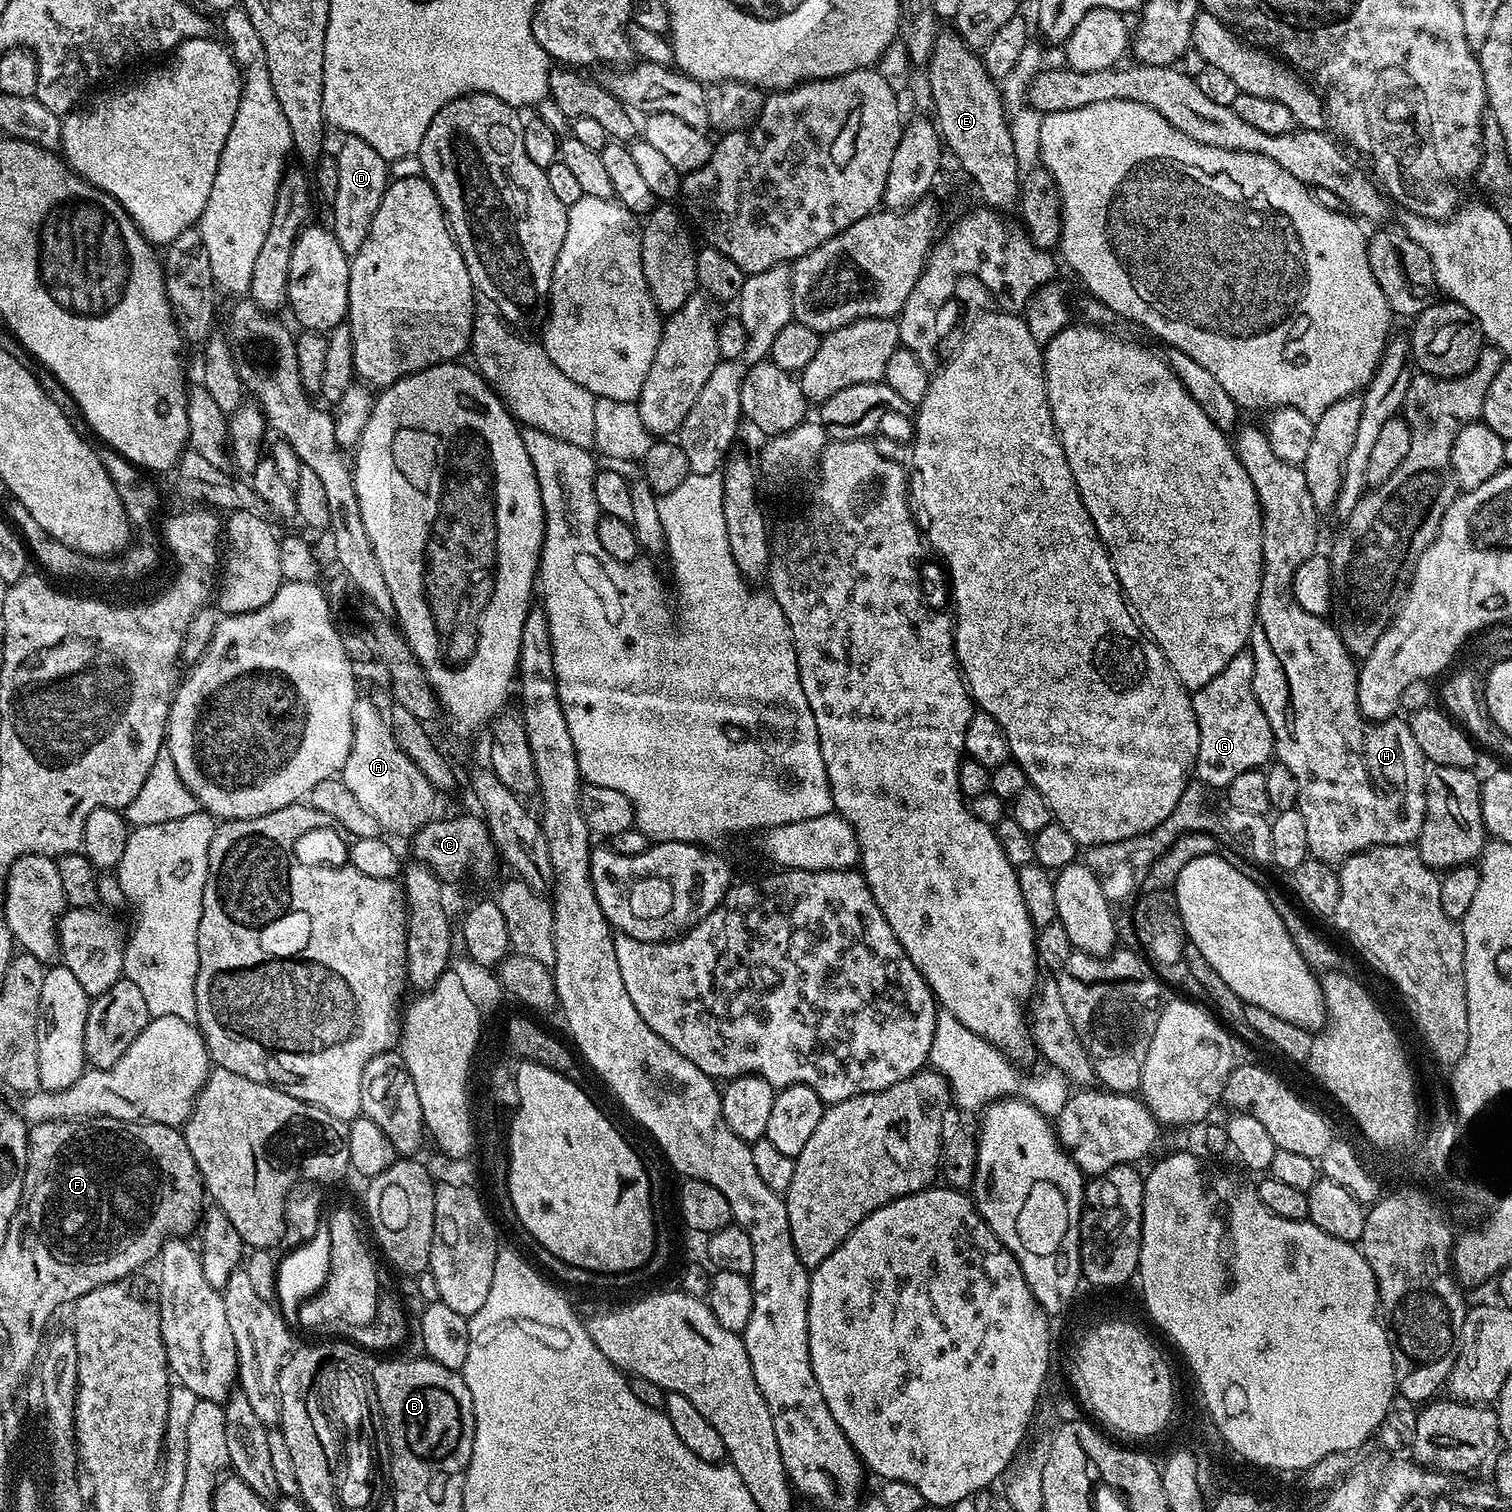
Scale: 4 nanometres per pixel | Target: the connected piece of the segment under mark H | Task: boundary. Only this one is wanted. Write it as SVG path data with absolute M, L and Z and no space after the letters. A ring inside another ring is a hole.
M1248 424L1244 429L1241 427L1234 436L1234 447L1236 449L1236 457L1242 462L1242 466L1246 470L1246 474L1250 474L1250 482L1254 482L1254 490L1258 494L1258 502L1260 503L1260 513L1262 514L1262 586L1258 590L1258 602L1256 603L1256 623L1252 626L1252 634L1250 637L1250 651L1254 658L1254 694L1258 698L1258 702L1262 706L1262 710L1266 714L1266 718L1270 722L1270 730L1272 731L1272 742L1274 745L1274 756L1279 763L1286 766L1286 770L1290 770L1290 774L1294 774L1294 778L1298 781L1298 798L1296 799L1299 812L1302 816L1302 821L1306 824L1306 836L1305 842L1307 844L1307 851L1310 853L1311 859L1314 860L1326 860L1329 862L1343 862L1352 855L1356 855L1359 852L1367 852L1368 849L1382 846L1394 846L1395 844L1415 845L1420 839L1420 831L1422 830L1422 822L1424 821L1424 815L1426 814L1426 794L1424 793L1424 781L1426 779L1426 761L1422 750L1418 750L1418 742L1414 742L1414 734L1410 730L1407 719L1393 718L1390 720L1378 720L1370 721L1364 719L1364 715L1360 712L1358 706L1358 690L1356 689L1356 673L1358 671L1358 664L1355 660L1353 653L1349 652L1348 647L1342 642L1339 632L1325 617L1315 616L1310 614L1306 610L1302 610L1302 606L1298 606L1298 602L1294 598L1292 593L1292 583L1294 582L1294 574L1298 570L1298 566L1302 566L1302 562L1306 562L1306 558L1310 558L1317 551L1316 548L1316 519L1318 519L1318 513L1314 506L1314 500L1310 498L1310 486L1306 486L1306 474L1304 473L1301 465L1291 465L1290 462L1282 462L1281 458L1270 448L1270 442L1268 441L1267 434L1264 430L1256 429L1254 425Z

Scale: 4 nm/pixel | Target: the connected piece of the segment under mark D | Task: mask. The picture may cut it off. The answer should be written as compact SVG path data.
M349 135L343 140L345 141L335 153L338 166L338 189L336 198L330 203L330 209L332 209L330 227L343 252L351 258L365 242L370 222L373 221L373 216L381 205L390 182L390 172L387 161L384 161L368 142Z

